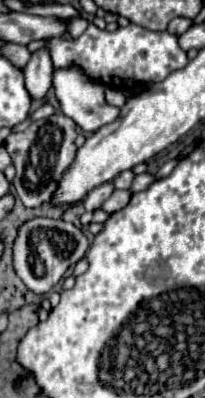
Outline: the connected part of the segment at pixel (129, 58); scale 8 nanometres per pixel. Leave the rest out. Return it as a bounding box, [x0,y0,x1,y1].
[29,23,189,91]

